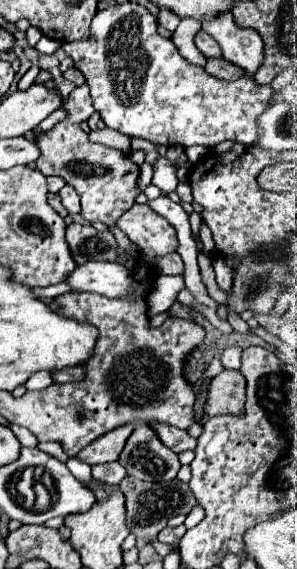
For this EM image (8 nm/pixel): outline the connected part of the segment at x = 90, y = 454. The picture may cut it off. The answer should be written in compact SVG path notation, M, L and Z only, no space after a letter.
M121 425L119 429L111 429L111 433L105 433L103 437L99 437L99 441L93 441L91 445L83 447L77 457L89 465L117 461L119 453L123 451L123 445L129 439L129 435L133 433L133 429L135 429L135 425Z

